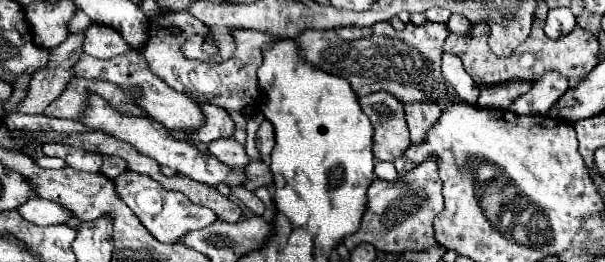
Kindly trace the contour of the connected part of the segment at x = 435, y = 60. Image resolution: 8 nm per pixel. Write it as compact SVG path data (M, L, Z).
M389 21L377 23L371 27L339 27L339 29L327 29L327 31L315 31L305 29L305 33L299 33L293 41L297 43L299 55L313 67L343 77L351 83L351 89L355 95L369 95L375 91L387 91L395 95L399 101L421 101L425 97L439 99L445 93L445 79L441 75L441 55L443 55L443 41L447 37L447 29L441 23L421 23L413 25L407 23L403 31L395 31Z

